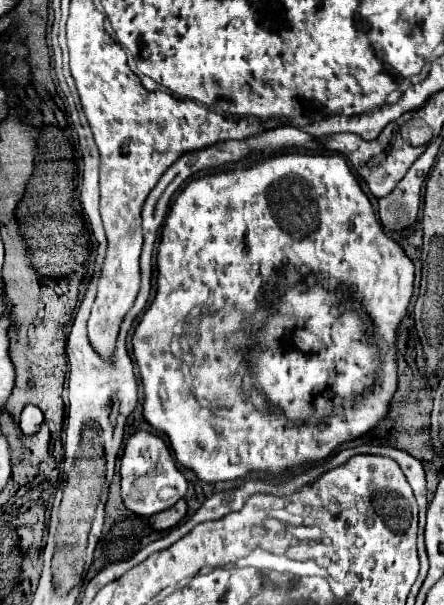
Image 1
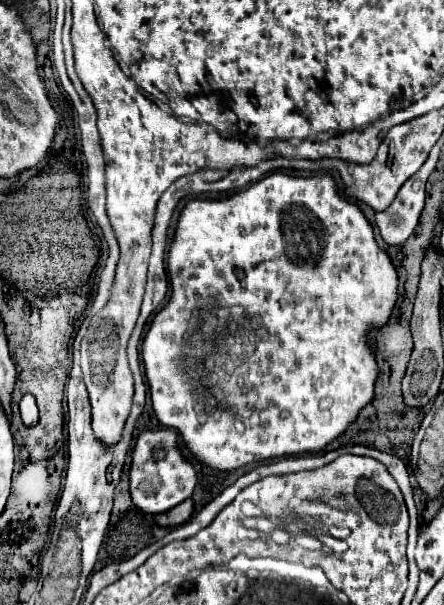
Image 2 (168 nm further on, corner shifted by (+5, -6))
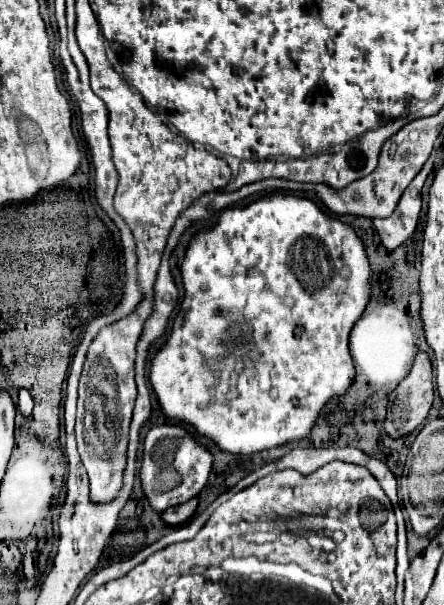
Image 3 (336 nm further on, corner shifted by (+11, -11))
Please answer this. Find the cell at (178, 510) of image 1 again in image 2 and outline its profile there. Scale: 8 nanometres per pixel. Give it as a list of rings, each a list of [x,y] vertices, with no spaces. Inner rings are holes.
[[[188,498],[186,502],[174,506],[174,510],[168,510],[166,514],[156,514],[156,516],[154,516],[154,522],[156,522],[158,526],[164,526],[164,528],[180,526],[180,524],[184,524],[184,522],[190,518],[192,506],[194,506],[194,504],[192,504],[192,500]]]

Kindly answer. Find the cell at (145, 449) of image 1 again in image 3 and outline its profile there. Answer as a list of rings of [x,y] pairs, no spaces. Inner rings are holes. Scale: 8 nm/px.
[[[160,425],[152,427],[144,439],[142,455],[142,489],[146,499],[156,511],[166,511],[168,507],[186,503],[196,497],[208,483],[212,471],[212,453],[196,439],[194,433],[186,431],[180,425]]]

